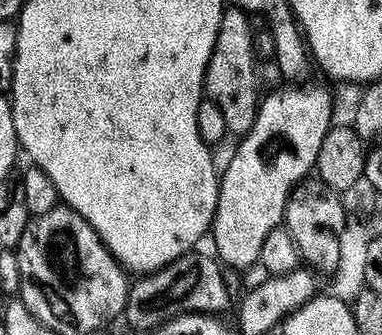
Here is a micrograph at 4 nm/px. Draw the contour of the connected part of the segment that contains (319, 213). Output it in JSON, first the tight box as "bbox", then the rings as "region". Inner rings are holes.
{"bbox":[283,177,349,273],"region":[[[318,177],[302,179],[292,189],[283,214],[283,223],[299,246],[300,260],[319,273],[337,272],[339,234],[344,231],[348,220],[349,211],[343,207],[342,194],[329,189],[329,185],[322,183]]]}

